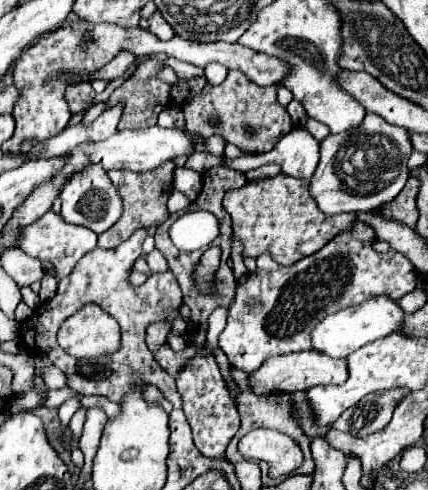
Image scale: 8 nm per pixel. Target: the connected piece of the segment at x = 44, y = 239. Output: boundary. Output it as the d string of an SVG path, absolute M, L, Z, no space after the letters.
M53 209L49 211L49 215L43 215L37 223L33 223L33 227L25 231L25 239L21 239L21 249L31 257L41 259L45 267L53 267L53 271L57 271L57 279L69 275L75 263L95 247L97 247L97 235L93 231L85 227L71 227L61 219L61 215L55 215Z

